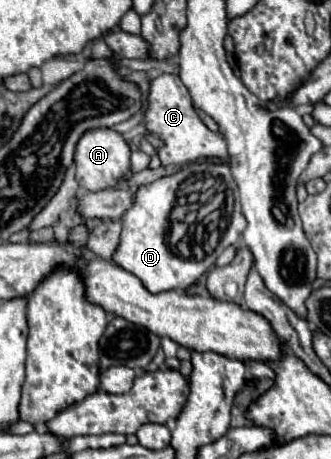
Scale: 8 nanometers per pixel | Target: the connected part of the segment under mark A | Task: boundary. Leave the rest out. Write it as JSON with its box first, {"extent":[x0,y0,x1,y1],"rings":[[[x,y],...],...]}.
{"extent":[74,128,130,192],"rings":[[[96,128],[88,130],[74,152],[76,162],[76,180],[82,188],[90,192],[100,192],[106,188],[118,188],[122,180],[130,174],[130,148],[124,142],[122,134],[110,130],[110,128]]]}

